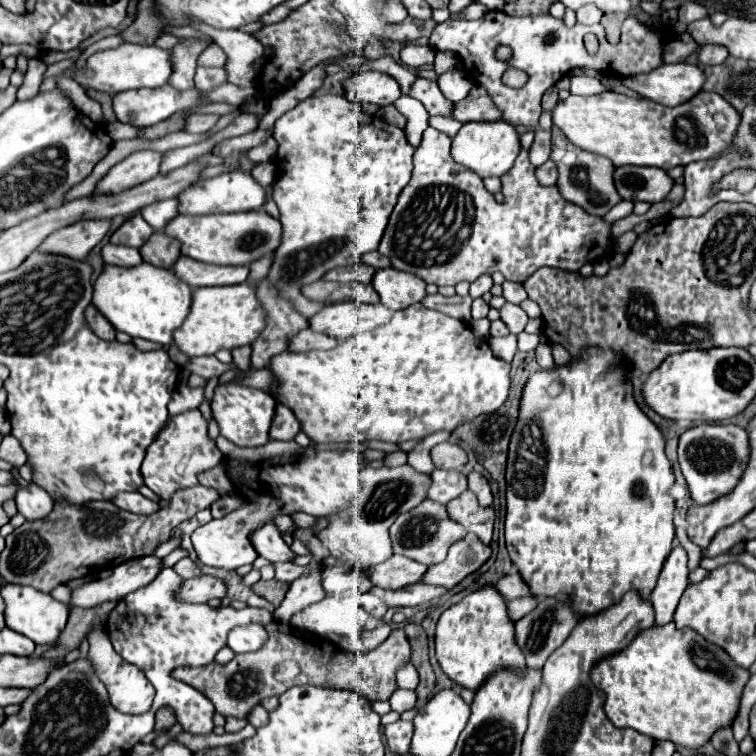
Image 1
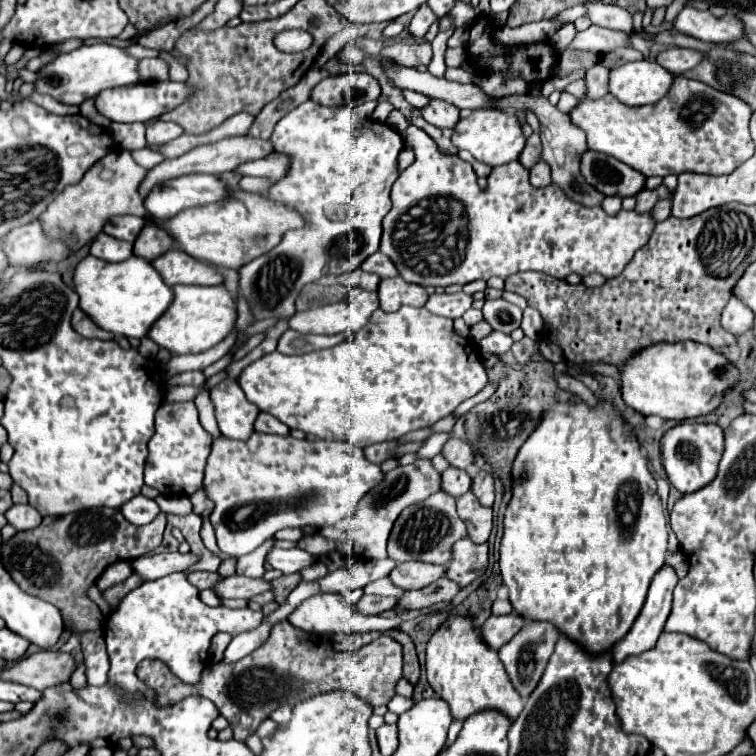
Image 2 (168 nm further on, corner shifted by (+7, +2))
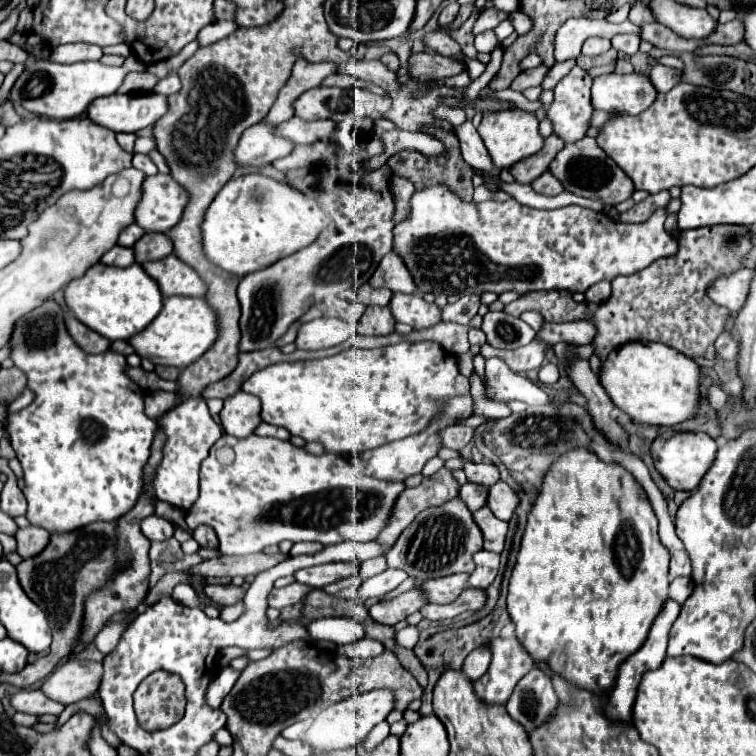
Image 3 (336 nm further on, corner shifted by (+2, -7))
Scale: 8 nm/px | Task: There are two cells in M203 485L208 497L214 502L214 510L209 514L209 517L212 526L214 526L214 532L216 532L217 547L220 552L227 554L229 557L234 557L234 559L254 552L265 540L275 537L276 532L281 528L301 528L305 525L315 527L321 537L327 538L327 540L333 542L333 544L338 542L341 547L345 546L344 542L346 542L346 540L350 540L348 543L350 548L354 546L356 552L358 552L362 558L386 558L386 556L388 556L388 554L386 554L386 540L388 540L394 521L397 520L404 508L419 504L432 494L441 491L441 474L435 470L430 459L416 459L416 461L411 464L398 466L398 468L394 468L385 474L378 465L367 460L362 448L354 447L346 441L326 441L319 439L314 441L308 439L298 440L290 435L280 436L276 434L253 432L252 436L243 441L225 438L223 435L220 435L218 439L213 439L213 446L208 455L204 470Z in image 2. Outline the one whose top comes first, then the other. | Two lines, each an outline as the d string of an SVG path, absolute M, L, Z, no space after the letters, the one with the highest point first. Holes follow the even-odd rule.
M253 432L252 436L247 440L232 440L231 438L225 438L220 435L218 439L213 439L213 446L210 454L207 458L207 464L204 470L204 489L208 494L208 497L214 502L214 510L209 514L212 526L214 526L214 532L216 532L216 543L220 552L227 554L229 557L238 559L241 556L245 556L254 552L265 540L275 537L276 532L281 528L294 527L301 528L306 526L313 526L317 530L325 528L325 526L335 526L336 523L341 522L342 519L350 518L355 514L357 502L368 493L371 488L376 486L376 483L381 482L381 478L384 477L383 471L378 465L367 460L364 455L364 450L360 447L354 447L348 444L346 441L326 441L326 440L314 440L308 439L296 439L293 436L280 436L276 434L264 434L261 432Z
M416 459L411 464L401 465L384 473L381 482L376 483L376 486L357 502L352 517L342 519L335 526L320 528L318 532L321 537L327 538L333 544L338 542L341 547L345 546L346 540L350 540L350 548L354 546L362 558L386 558L386 540L402 510L419 504L438 491L441 491L441 474L435 470L430 459Z

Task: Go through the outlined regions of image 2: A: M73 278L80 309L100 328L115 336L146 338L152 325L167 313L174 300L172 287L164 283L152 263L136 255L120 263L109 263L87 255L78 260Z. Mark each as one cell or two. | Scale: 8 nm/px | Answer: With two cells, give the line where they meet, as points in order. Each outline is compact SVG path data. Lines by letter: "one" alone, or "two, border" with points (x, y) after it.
A: one

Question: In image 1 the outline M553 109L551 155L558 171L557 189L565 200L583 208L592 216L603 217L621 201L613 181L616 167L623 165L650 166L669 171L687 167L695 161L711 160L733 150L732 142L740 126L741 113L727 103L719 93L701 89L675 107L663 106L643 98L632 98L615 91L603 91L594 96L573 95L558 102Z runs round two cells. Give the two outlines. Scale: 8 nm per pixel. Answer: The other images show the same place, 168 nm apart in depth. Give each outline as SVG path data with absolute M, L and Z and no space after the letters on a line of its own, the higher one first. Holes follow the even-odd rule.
M703 89L675 107L615 91L603 91L589 97L570 94L556 105L552 122L577 148L603 156L615 167L650 166L665 171L721 157L733 150L732 142L741 117L741 113L719 93Z
M555 125L552 127L550 159L555 163L558 171L556 186L561 196L572 204L580 206L585 212L591 213L592 216L605 216L622 199L613 181L615 165L603 156L577 148L568 140L563 131Z

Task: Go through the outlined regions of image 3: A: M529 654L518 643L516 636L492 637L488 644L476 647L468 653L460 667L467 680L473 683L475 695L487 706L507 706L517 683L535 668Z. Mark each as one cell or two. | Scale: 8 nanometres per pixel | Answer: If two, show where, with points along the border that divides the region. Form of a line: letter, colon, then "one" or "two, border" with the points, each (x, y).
A: two, border (488, 644), (490, 662), (486, 671), (473, 683)

